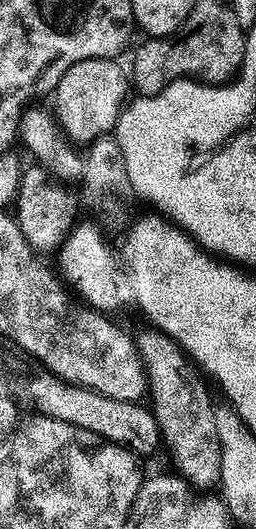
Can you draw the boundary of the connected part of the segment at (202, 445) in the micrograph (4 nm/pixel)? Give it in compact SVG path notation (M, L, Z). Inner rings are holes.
M157 331L149 332L142 338L139 336L136 344L148 372L148 391L152 397L154 395L152 412L162 430L165 448L170 448L170 453L174 456L174 465L178 468L175 470L191 485L217 486L222 445L216 435L218 417L210 402L210 393L206 390L207 382L169 337Z

